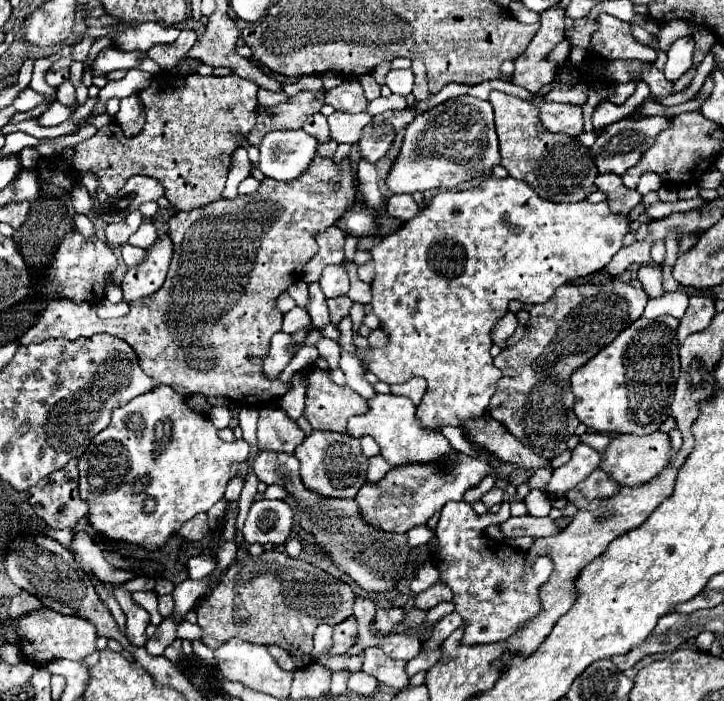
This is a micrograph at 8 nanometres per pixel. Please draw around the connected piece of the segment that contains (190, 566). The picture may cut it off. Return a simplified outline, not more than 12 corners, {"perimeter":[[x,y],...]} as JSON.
{"perimeter":[[209,554],[192,557],[186,568],[189,577],[199,580],[216,567],[216,558]]}

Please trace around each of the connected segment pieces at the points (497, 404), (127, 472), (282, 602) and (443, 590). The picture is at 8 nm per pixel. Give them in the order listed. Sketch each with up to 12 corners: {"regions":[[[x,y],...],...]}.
{"regions":[[[621,280],[565,284],[495,358],[489,414],[551,460],[571,374],[643,316]],[[173,388],[115,408],[79,458],[87,520],[159,550],[251,446]],[[269,550],[197,606],[201,642],[311,654],[353,614],[349,584]],[[433,584],[417,594],[415,608],[431,610],[451,602],[447,584]]]}

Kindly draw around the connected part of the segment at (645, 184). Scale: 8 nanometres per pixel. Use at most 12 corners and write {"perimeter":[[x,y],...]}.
{"perimeter":[[645,174],[637,182],[637,190],[645,196],[659,190],[663,180],[659,174]]}

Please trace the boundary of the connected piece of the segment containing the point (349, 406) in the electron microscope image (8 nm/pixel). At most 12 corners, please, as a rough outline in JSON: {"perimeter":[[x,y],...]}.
{"perimeter":[[327,372],[307,376],[305,416],[313,430],[347,432],[367,402]]}

